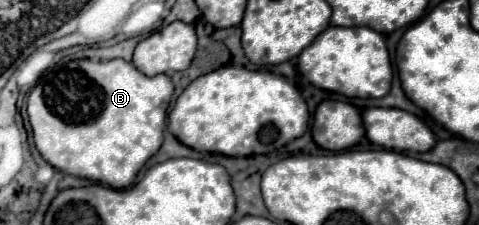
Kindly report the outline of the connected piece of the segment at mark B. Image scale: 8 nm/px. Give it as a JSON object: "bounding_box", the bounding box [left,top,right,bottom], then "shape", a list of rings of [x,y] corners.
{"bounding_box":[28,58,172,188],"shape":[[[122,58],[92,62],[70,60],[46,70],[28,96],[28,118],[34,132],[34,144],[48,164],[72,176],[88,178],[110,188],[128,188],[134,184],[140,168],[158,152],[164,140],[166,110],[172,100],[172,80],[166,74],[146,78],[132,62]]]}

